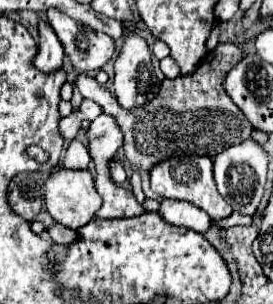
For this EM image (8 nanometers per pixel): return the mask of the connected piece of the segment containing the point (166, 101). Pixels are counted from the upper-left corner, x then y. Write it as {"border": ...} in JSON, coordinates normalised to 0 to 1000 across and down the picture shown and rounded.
{"border":[[[799,141],[799,155],[755,181],[711,240],[601,260],[579,313],[527,339],[527,352],[498,352],[498,365],[454,365],[454,352],[425,339],[425,319],[388,286],[359,280],[352,260],[308,240],[278,253],[271,280],[315,326],[352,332],[388,378],[425,391],[454,444],[447,490],[462,523],[505,556],[549,563],[564,543],[659,510],[755,510],[777,523],[806,497],[916,451],[923,411],[842,332],[842,313],[813,286],[835,234],[872,207],[872,194],[894,194],[894,181],[901,174],[864,141]]]}

